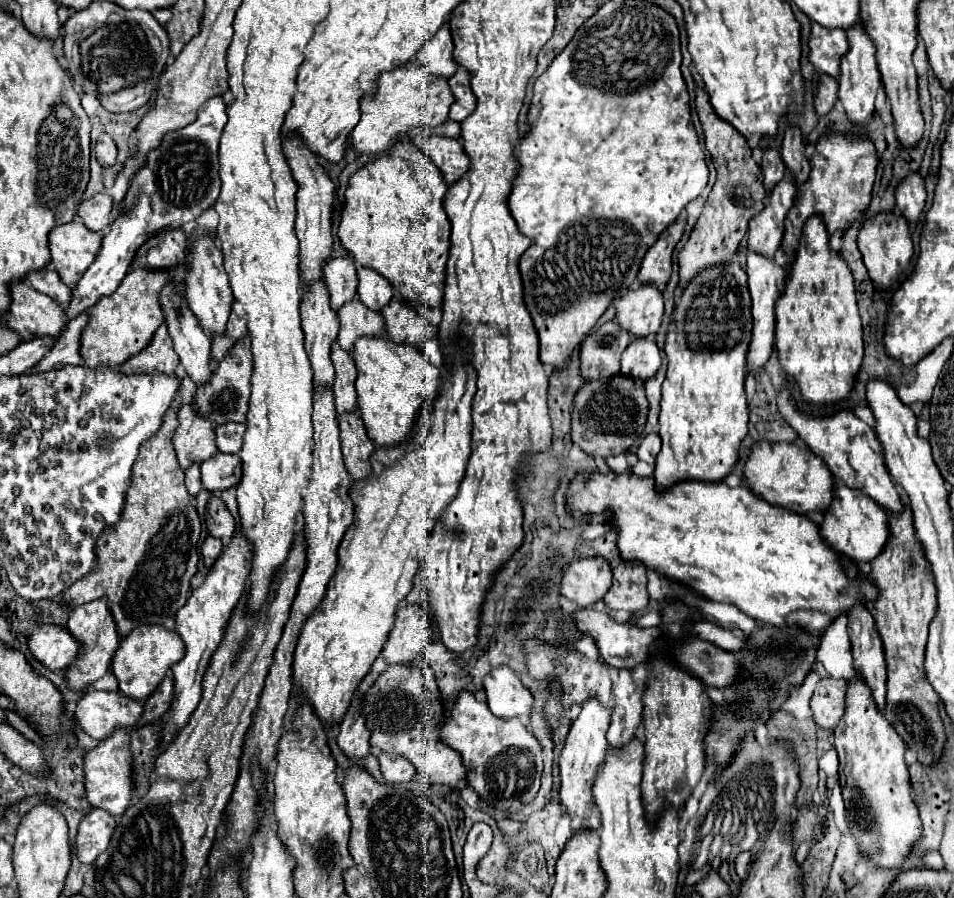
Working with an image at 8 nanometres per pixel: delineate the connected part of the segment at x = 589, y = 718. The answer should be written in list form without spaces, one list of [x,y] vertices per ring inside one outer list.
[[[596,699],[586,703],[572,723],[566,737],[566,745],[560,755],[560,805],[572,821],[572,833],[580,831],[598,831],[598,809],[590,799],[590,779],[598,771],[602,759],[606,757],[606,731],[610,723],[610,707],[602,707]]]

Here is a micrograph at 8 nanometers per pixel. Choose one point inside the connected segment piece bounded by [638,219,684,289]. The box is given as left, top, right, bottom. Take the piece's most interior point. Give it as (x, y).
(656, 267)

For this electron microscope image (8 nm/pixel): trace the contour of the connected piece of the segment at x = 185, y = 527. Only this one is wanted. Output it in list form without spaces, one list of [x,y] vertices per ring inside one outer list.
[[[178,391],[156,435],[140,445],[122,517],[96,541],[96,567],[62,593],[62,603],[68,607],[106,599],[118,635],[128,635],[138,625],[162,625],[168,617],[174,617],[186,603],[190,579],[196,573],[202,527],[172,447],[180,407],[182,395]]]

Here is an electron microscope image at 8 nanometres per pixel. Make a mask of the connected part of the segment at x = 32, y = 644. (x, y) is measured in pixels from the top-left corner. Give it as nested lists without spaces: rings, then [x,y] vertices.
[[[38,625],[26,643],[34,659],[52,671],[62,671],[78,655],[78,641],[64,625]]]

